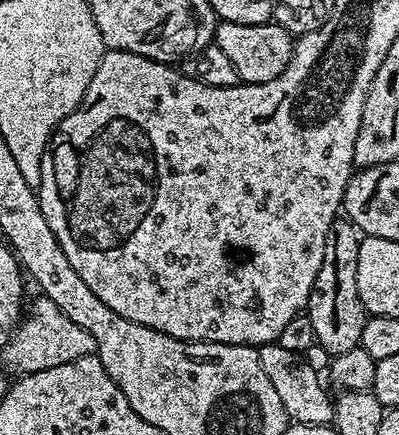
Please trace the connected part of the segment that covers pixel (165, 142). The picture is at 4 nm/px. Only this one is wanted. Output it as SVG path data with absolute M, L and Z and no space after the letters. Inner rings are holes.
M348 29L348 31L344 31L344 35L338 33L336 41L328 41L324 45L324 49L320 51L320 55L316 57L316 61L290 60L286 70L268 83L259 85L239 83L232 87L206 85L189 72L186 74L181 73L178 69L173 69L175 67L173 64L163 60L153 61L151 57L119 49L106 51L102 62L96 67L96 75L92 75L92 79L88 83L81 103L58 124L58 128L51 135L50 144L47 145L46 153L42 156L42 181L36 190L40 211L44 211L44 219L48 219L48 227L52 227L52 235L56 235L56 243L60 243L64 255L68 255L68 263L72 263L72 271L76 271L76 275L80 275L80 279L84 279L84 283L88 283L88 287L92 287L96 299L100 299L100 303L112 307L112 311L116 311L116 315L124 315L124 319L132 319L132 323L152 327L156 331L167 333L181 341L215 341L229 345L253 345L255 347L277 342L280 331L284 331L284 327L288 327L288 323L292 323L292 319L299 316L309 306L310 292L314 289L316 275L320 271L320 263L324 263L324 247L328 239L328 227L332 227L334 218L339 216L346 184L350 182L356 169L353 163L353 148L357 132L360 130L361 116L364 114L365 97L358 97L358 93L354 93L354 77L358 77L358 70L364 69L362 58L366 57L366 48L366 41L350 43L350 29Z

